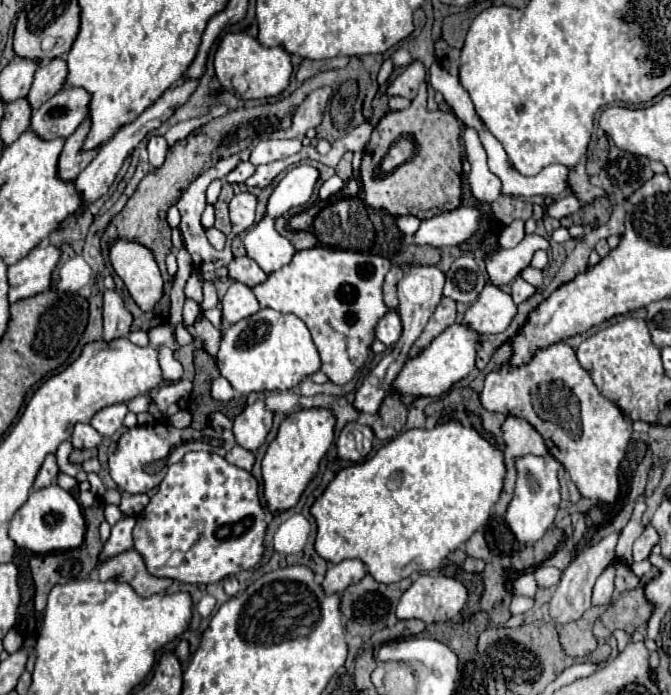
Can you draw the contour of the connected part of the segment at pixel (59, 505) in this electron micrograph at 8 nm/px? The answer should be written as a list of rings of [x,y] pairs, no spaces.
[[[49,485],[45,489],[33,491],[27,503],[15,513],[9,527],[9,537],[23,549],[33,553],[51,553],[51,551],[67,551],[77,549],[83,543],[85,535],[85,519],[81,513],[81,505],[73,499],[73,495],[59,485]]]

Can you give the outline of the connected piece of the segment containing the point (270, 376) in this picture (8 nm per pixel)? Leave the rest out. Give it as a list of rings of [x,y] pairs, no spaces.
[[[261,309],[255,315],[231,325],[221,337],[219,353],[215,355],[221,377],[241,395],[253,391],[285,391],[301,379],[319,371],[321,361],[309,329],[295,315],[285,315],[273,309]]]

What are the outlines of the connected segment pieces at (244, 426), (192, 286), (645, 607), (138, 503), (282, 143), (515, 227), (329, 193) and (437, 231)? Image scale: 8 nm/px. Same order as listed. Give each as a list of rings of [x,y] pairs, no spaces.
[[[259,397],[253,405],[245,407],[241,415],[237,415],[233,423],[235,439],[241,447],[249,451],[257,451],[273,425],[273,411],[265,409],[265,399]]]
[[[193,271],[193,273],[191,273],[191,277],[189,277],[187,285],[185,285],[185,295],[187,295],[189,299],[193,299],[193,301],[201,303],[203,293],[201,293],[201,283],[197,283],[197,275],[199,275],[197,271]]]
[[[655,573],[645,575],[639,589],[623,593],[617,601],[609,605],[609,609],[599,619],[599,625],[595,625],[595,635],[599,639],[609,637],[615,629],[623,629],[627,635],[633,635],[637,627],[649,621],[649,617],[653,615],[653,605],[645,597],[645,583],[651,581],[653,575]]]
[[[123,493],[119,509],[125,515],[139,515],[147,507],[147,503],[149,503],[147,495],[127,495],[127,493]]]
[[[266,139],[259,141],[252,149],[249,161],[255,166],[265,165],[291,157],[301,151],[301,141],[297,139]]]
[[[517,219],[517,221],[513,221],[511,225],[507,225],[507,227],[501,231],[501,235],[499,235],[499,241],[497,241],[497,243],[499,243],[503,249],[509,249],[509,247],[515,247],[523,237],[525,237],[523,221],[521,221],[521,219]]]
[[[333,175],[331,179],[327,179],[327,181],[325,181],[323,185],[321,185],[321,191],[319,191],[319,197],[321,197],[321,199],[329,199],[329,197],[333,197],[335,193],[339,193],[343,185],[345,185],[345,181],[343,181],[341,177]]]
[[[457,207],[445,215],[422,220],[415,235],[415,243],[437,249],[457,247],[473,237],[481,219],[483,213],[479,207]]]

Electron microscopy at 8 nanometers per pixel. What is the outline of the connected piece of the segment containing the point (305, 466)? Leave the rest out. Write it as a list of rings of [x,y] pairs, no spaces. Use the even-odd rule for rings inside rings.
[[[313,407],[301,409],[297,413],[287,415],[281,425],[275,441],[267,447],[263,457],[263,485],[265,485],[265,501],[269,511],[287,511],[295,507],[301,493],[309,485],[309,481],[319,471],[319,461],[325,457],[333,443],[335,435],[335,417],[329,409]]]

